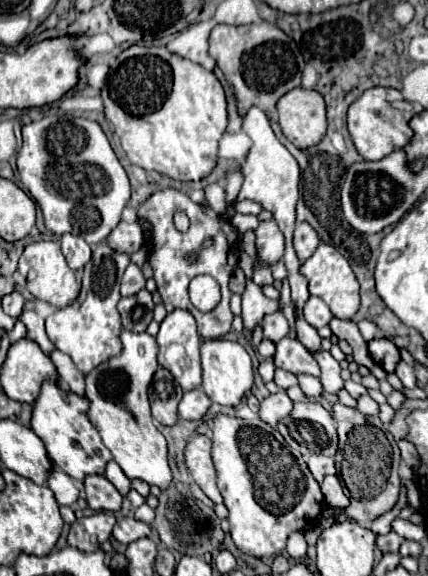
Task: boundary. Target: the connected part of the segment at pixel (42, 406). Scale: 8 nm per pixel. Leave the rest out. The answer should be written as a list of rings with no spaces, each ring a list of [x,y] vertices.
[[[46,381],[34,403],[34,415],[32,415],[32,431],[44,441],[52,463],[78,481],[82,481],[86,475],[92,475],[92,473],[104,475],[106,463],[112,459],[98,431],[88,421],[86,411],[88,411],[86,397],[78,397],[72,391],[64,391],[58,383]]]

